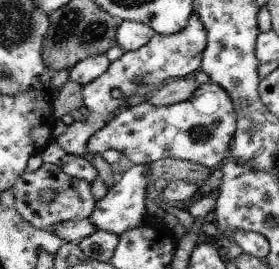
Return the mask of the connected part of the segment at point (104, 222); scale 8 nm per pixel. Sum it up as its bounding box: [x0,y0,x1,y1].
[89,165,150,235]

